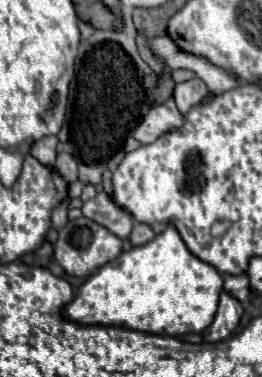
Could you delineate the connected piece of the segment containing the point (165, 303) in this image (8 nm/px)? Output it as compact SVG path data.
M170 225L166 227L166 231L156 235L156 239L138 247L130 247L128 251L122 251L120 257L108 261L108 265L102 265L94 275L90 275L78 289L78 295L64 307L64 317L80 325L136 327L152 335L174 337L184 333L202 333L214 321L218 309L218 297L222 293L222 283L224 281L220 273L212 265L192 255L186 243L182 241L180 233Z

